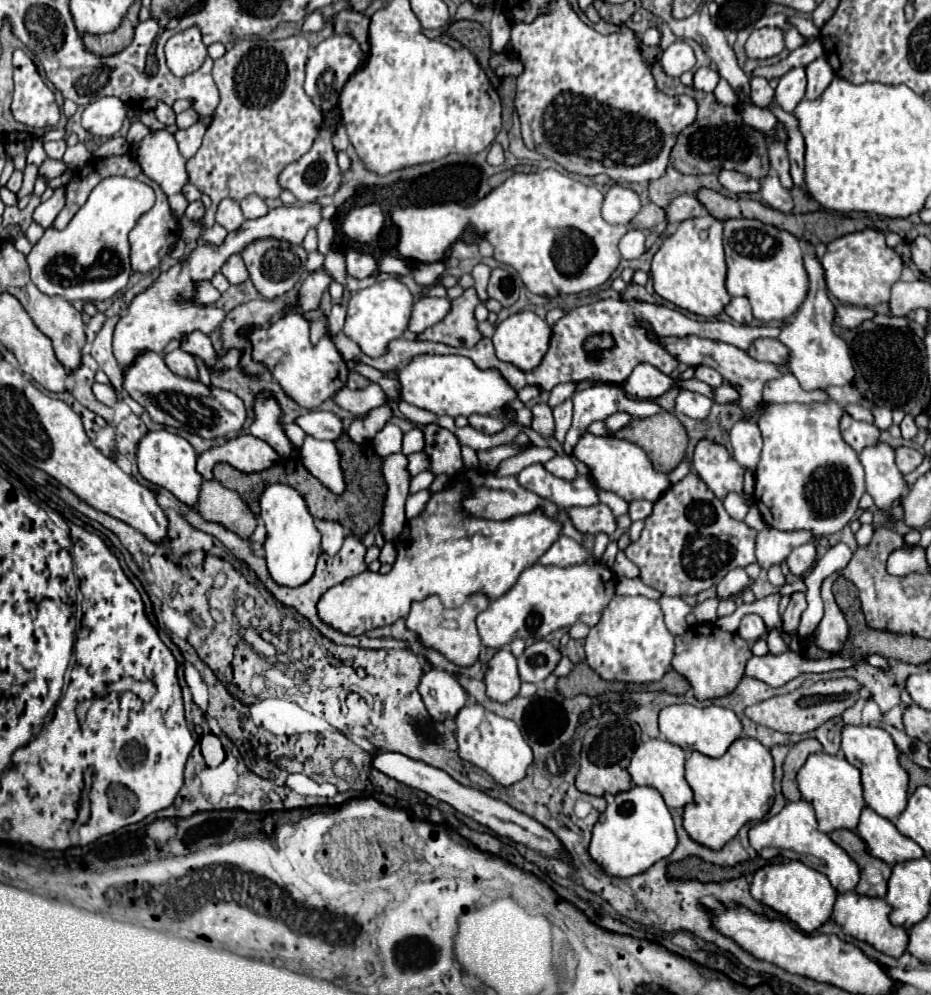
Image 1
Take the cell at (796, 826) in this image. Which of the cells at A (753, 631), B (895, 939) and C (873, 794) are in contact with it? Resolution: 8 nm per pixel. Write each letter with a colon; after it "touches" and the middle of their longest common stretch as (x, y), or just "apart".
A: apart
B: touches (845, 892)
C: apart

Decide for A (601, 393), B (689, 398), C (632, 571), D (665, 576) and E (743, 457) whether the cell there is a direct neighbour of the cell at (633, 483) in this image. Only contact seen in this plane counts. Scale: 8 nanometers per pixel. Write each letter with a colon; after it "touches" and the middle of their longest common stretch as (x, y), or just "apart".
A: touches (578, 440)
B: apart
C: apart
D: touches (662, 494)
E: apart

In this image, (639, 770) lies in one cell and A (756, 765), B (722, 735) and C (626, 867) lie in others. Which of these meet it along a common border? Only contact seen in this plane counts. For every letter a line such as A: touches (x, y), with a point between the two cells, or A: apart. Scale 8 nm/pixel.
A: touches (687, 783)
B: touches (674, 744)
C: touches (657, 790)

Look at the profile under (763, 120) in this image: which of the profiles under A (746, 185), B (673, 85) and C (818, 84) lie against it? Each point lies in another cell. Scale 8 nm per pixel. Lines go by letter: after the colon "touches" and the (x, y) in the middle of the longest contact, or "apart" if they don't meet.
A: apart
B: touches (751, 126)
C: apart

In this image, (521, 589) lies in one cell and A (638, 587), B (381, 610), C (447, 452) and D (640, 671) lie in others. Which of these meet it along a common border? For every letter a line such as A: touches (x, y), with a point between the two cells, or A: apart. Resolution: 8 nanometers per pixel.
A: touches (615, 586)
B: touches (515, 582)
C: apart
D: touches (603, 611)

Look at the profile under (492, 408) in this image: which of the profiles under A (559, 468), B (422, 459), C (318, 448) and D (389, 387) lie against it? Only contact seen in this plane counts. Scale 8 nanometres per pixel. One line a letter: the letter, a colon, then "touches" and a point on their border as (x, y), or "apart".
A: apart
B: apart
C: apart
D: touches (400, 388)

